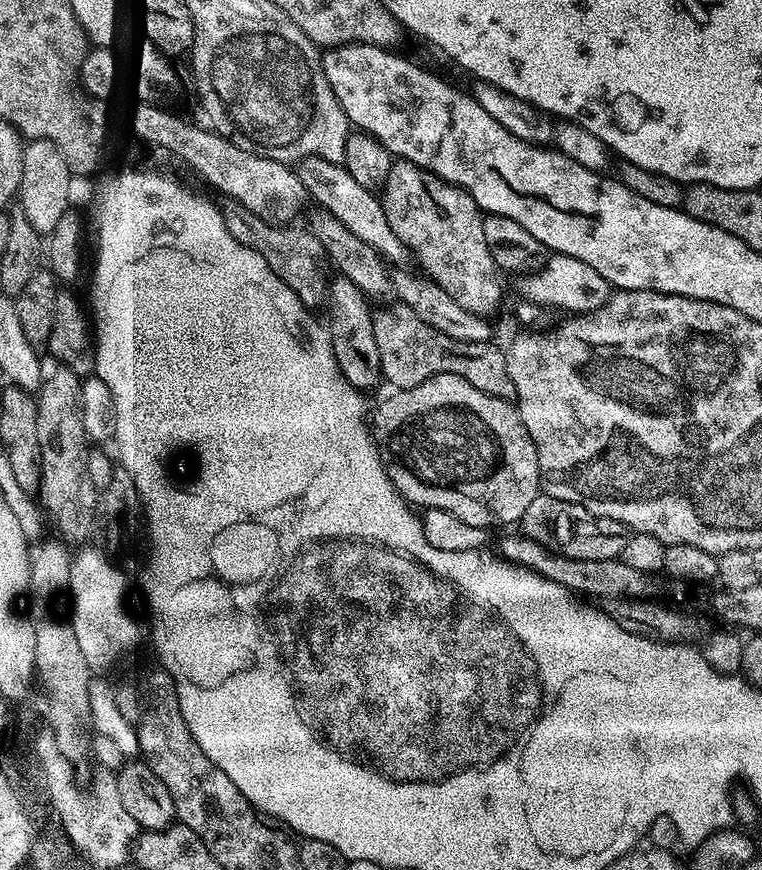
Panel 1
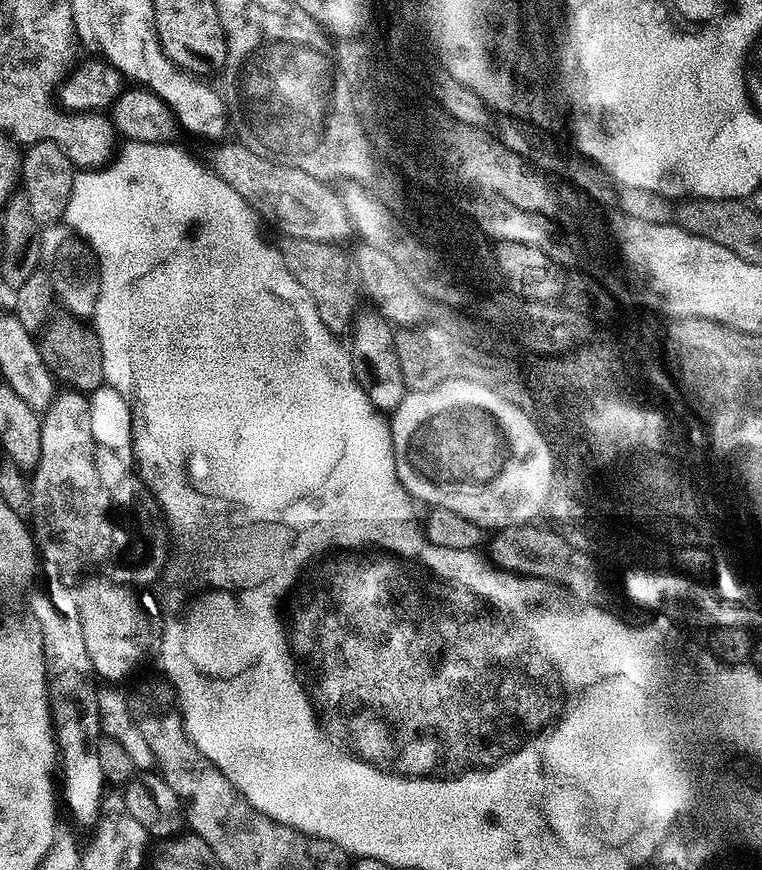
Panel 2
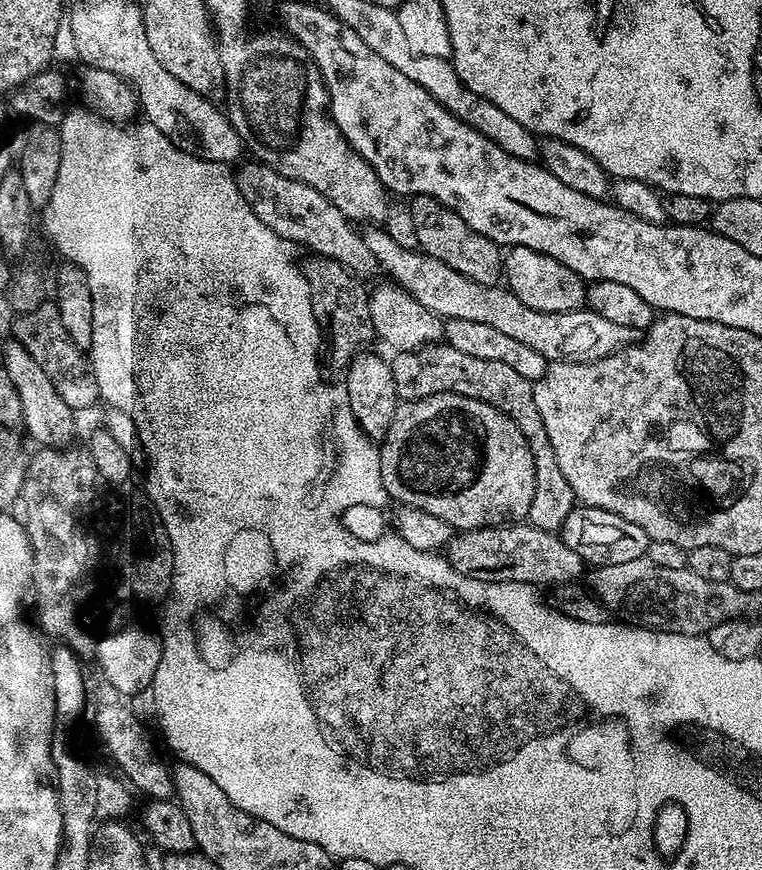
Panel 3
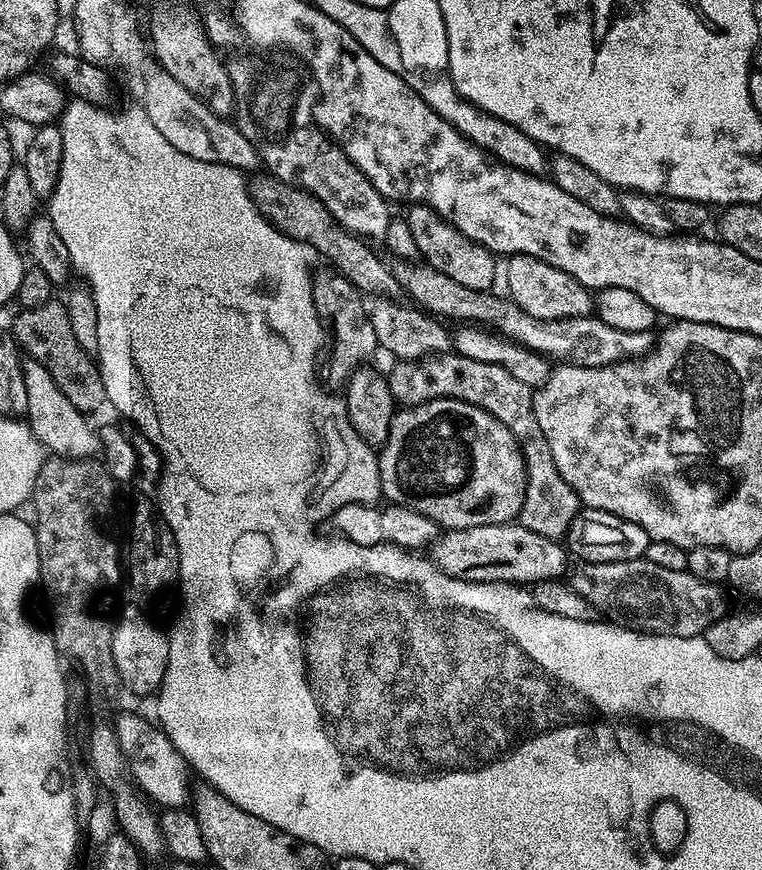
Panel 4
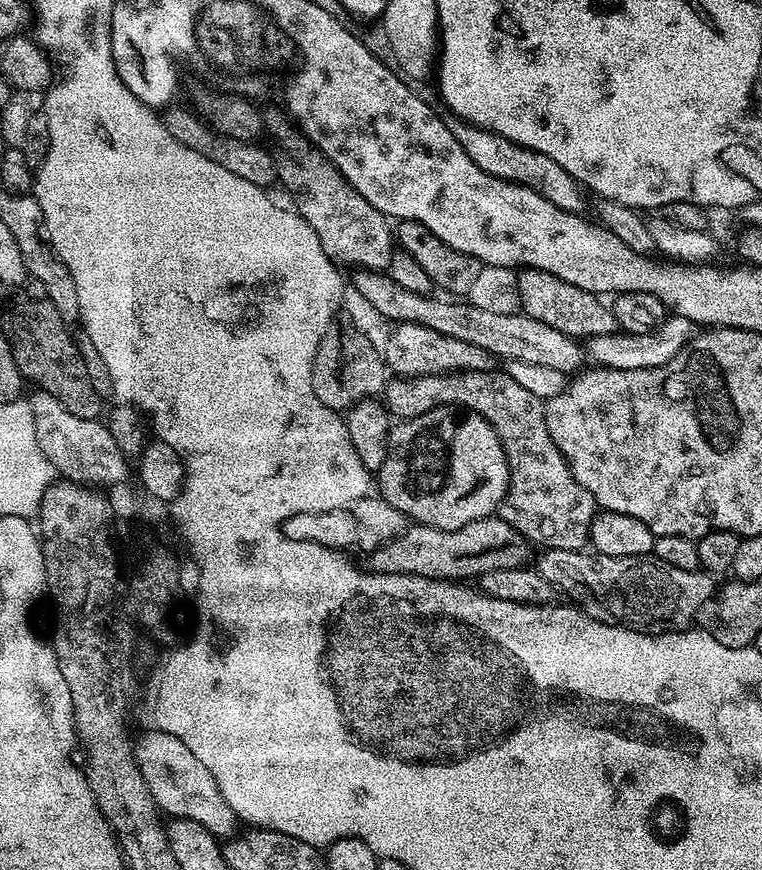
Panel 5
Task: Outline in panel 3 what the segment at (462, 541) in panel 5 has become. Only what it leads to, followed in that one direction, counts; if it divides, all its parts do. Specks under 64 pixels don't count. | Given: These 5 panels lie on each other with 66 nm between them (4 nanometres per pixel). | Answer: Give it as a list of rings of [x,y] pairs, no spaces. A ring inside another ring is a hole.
[[[527,522],[497,524],[491,528],[469,528],[453,535],[446,545],[446,558],[458,574],[479,580],[505,580],[533,586],[570,584],[581,579],[582,561],[556,532],[547,532]]]

